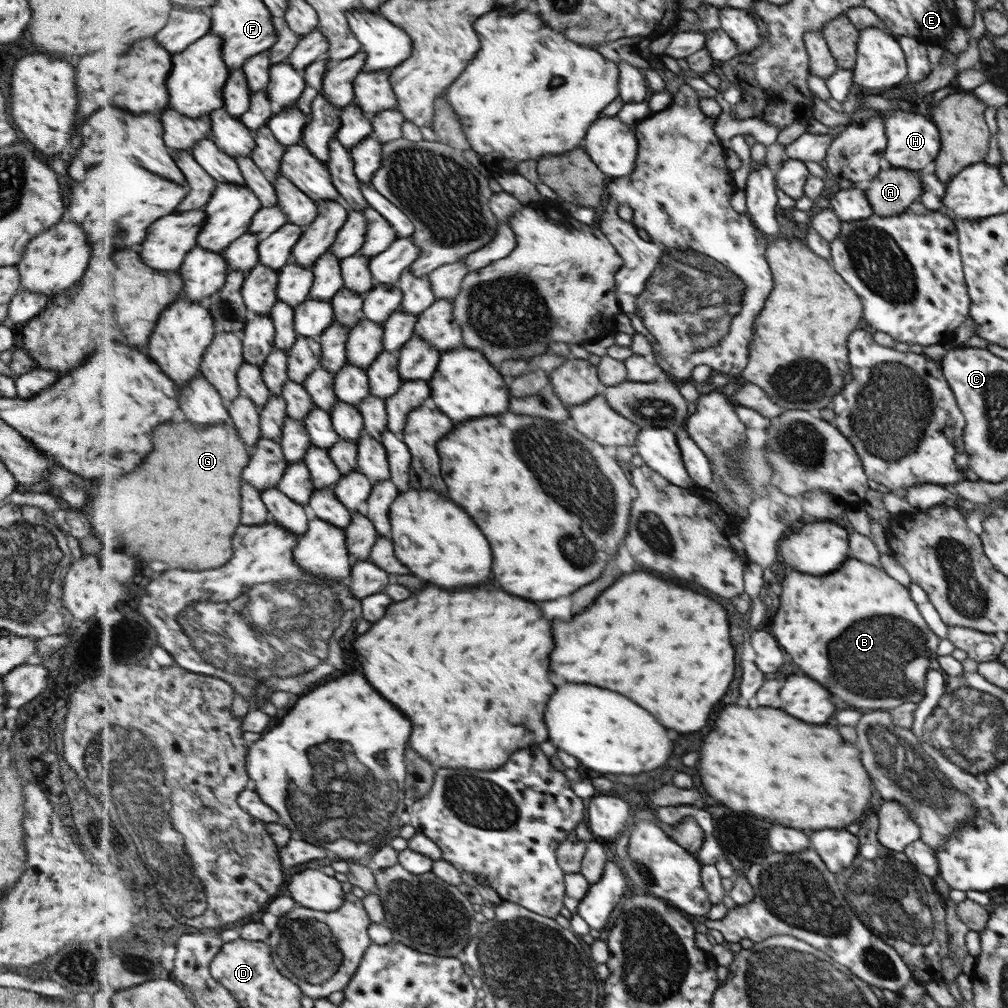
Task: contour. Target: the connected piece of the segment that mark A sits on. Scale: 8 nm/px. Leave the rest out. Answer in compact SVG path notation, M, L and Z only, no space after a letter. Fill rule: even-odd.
M889 167L864 186L873 215L889 218L902 214L922 194L922 180L911 171Z

